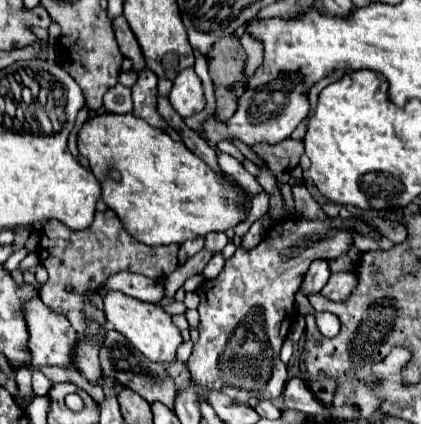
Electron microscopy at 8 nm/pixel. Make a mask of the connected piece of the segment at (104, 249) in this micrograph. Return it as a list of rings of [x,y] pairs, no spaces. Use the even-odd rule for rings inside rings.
[[[112,210],[96,212],[94,222],[86,230],[70,230],[58,220],[48,220],[42,228],[38,256],[42,266],[48,270],[48,282],[40,288],[40,300],[54,312],[64,314],[76,328],[78,334],[84,333],[87,320],[92,319],[106,330],[108,322],[103,311],[96,308],[88,298],[88,293],[96,294],[106,278],[120,270],[138,272],[154,280],[168,278],[178,266],[178,244],[170,246],[146,246],[136,242],[120,224]],[[70,288],[70,290],[66,290]]]

